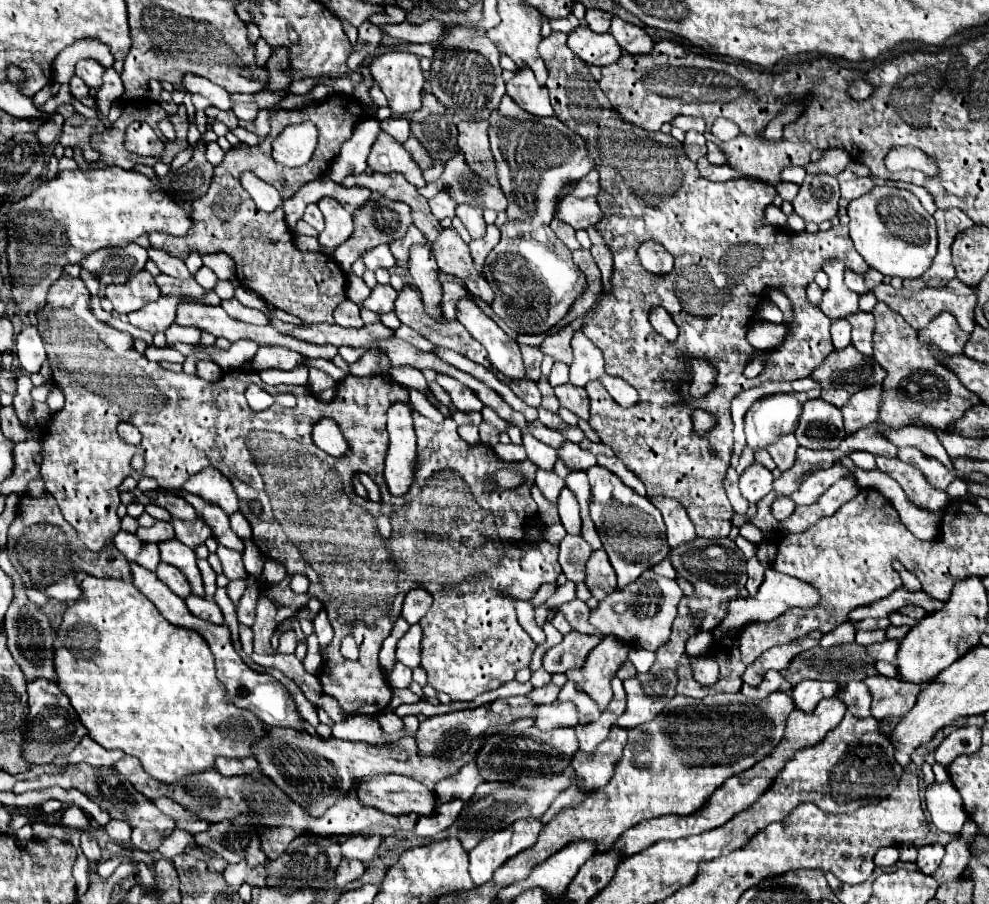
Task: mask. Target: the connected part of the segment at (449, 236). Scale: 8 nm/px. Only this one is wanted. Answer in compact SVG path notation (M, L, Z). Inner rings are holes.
M454 227L442 231L442 235L438 237L438 241L432 247L432 253L438 261L440 271L460 277L460 281L466 283L466 289L472 295L482 297L486 303L492 303L494 291L490 291L484 275L474 269L472 253Z

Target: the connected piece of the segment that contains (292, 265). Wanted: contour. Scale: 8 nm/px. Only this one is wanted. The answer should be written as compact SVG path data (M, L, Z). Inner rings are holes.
M272 133L258 147L232 147L226 151L224 161L214 169L214 179L208 193L192 203L194 227L186 237L170 237L164 233L150 233L150 245L166 251L168 255L186 259L190 251L204 253L228 253L238 271L242 287L258 293L266 303L300 317L304 323L334 323L332 311L342 303L346 279L338 263L330 255L300 251L294 245L294 235L284 221L284 211L278 207L274 213L260 211L252 197L240 183L244 171L252 171L262 181L272 183L282 197L292 197L302 185L308 183L308 165L290 169L278 165L270 157Z

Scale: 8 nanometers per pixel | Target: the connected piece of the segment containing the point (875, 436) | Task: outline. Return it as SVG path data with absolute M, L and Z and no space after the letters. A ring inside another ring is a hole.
M876 425L862 427L854 435L848 435L842 441L842 457L846 457L850 451L868 451L872 455L886 455L886 457L896 457L898 453L898 449L878 433Z

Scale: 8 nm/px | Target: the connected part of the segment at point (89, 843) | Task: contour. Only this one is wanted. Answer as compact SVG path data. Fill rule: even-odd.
M82 832L80 837L80 847L89 863L97 863L101 857L100 847L95 838L86 832Z

